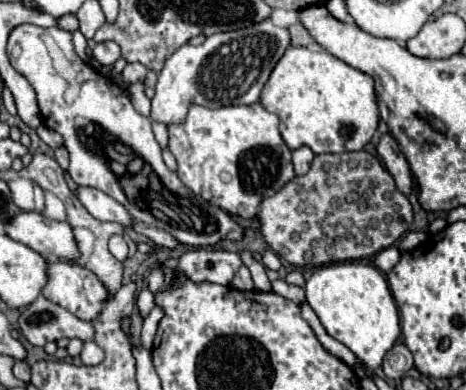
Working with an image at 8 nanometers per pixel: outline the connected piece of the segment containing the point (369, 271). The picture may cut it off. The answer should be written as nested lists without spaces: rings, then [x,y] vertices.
[[[356,261],[320,267],[306,281],[306,301],[320,317],[328,335],[344,343],[370,369],[380,367],[384,353],[400,335],[400,317],[394,297],[380,269]]]

